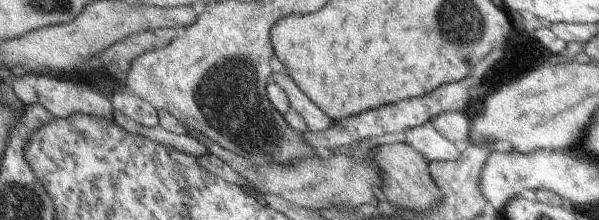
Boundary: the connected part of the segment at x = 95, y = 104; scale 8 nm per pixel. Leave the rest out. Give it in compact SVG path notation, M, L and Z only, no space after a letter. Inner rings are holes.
M42 73L31 76L41 103L56 117L84 114L114 122L116 105L110 98L90 90L77 80L62 81L57 75Z

